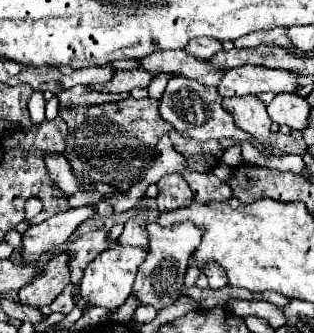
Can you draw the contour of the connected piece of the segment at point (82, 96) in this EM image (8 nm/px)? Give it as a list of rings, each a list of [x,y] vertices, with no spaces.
[[[74,86],[70,90],[64,90],[58,94],[60,106],[80,106],[80,104],[106,104],[106,102],[118,102],[128,98],[130,94],[104,94],[92,88],[82,88],[82,86]]]

